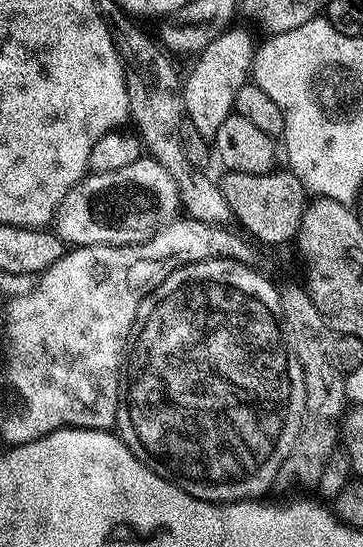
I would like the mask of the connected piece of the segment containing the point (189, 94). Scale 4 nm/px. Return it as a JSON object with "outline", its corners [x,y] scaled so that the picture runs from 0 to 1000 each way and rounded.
{"outline":[[[642,44],[592,66],[540,104],[543,117],[532,132],[504,150],[504,185],[518,225],[529,225],[565,256],[590,252],[603,241],[603,227],[614,227],[614,219],[642,207],[647,165],[669,161],[689,148],[708,88],[711,79],[697,77],[694,59]]]}

